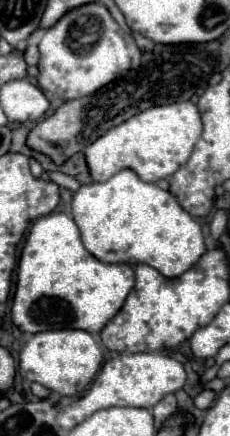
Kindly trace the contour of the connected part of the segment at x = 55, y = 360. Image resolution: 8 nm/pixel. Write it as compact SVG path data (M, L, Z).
M80 329L64 331L44 331L30 337L30 341L20 351L20 373L24 379L44 385L58 395L78 395L82 393L92 377L102 365L104 353L94 335Z

